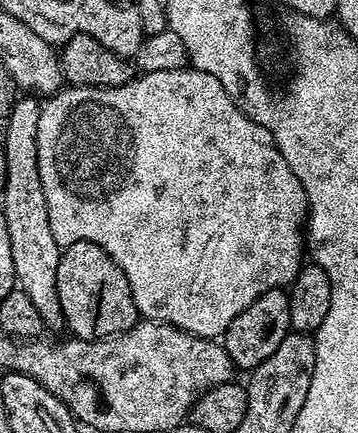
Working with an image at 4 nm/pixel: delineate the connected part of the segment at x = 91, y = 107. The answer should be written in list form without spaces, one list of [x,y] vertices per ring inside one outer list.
[[[183,68],[172,72],[142,74],[123,86],[70,86],[59,90],[57,94],[49,95],[41,103],[41,108],[40,124],[36,132],[36,148],[38,149],[38,163],[40,164],[40,184],[44,184],[44,200],[48,200],[48,224],[52,224],[52,236],[56,236],[56,244],[59,248],[65,248],[77,242],[100,244],[100,248],[104,248],[104,252],[108,252],[108,256],[112,256],[112,260],[116,260],[116,264],[120,264],[124,276],[128,276],[128,284],[132,288],[132,300],[143,319],[152,322],[163,322],[169,326],[174,326],[177,330],[183,330],[201,338],[218,340],[225,334],[228,324],[232,324],[232,320],[236,320],[236,316],[240,316],[240,312],[244,312],[244,308],[248,308],[248,304],[252,304],[252,300],[256,300],[256,296],[260,296],[269,290],[281,290],[289,287],[290,281],[302,269],[304,265],[304,259],[302,259],[302,250],[304,254],[304,223],[308,218],[304,188],[300,184],[300,180],[296,180],[292,168],[288,168],[284,156],[274,154],[274,137],[270,135],[270,130],[253,122],[230,99],[228,92],[224,92],[224,84],[220,84],[220,80],[216,80],[216,76],[208,76],[208,72],[200,72],[193,68]]]

